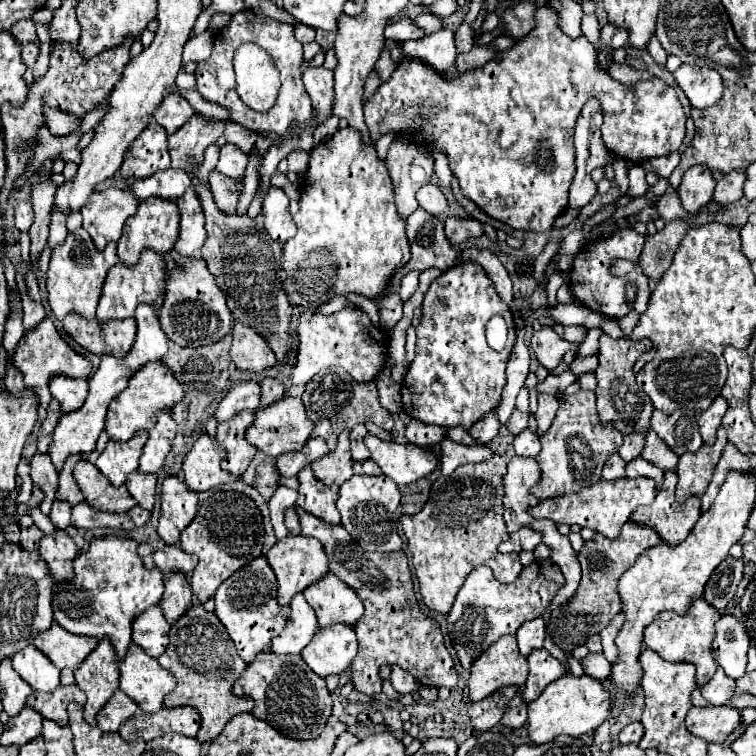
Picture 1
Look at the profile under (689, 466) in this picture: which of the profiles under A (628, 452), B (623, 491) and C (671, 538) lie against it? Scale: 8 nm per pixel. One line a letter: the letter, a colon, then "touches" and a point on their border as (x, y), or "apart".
A: apart
B: apart
C: touches (674, 492)

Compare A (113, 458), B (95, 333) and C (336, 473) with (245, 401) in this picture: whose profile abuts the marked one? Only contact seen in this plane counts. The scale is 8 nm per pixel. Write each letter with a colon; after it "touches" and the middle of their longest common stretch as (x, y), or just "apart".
A: apart
B: apart
C: apart

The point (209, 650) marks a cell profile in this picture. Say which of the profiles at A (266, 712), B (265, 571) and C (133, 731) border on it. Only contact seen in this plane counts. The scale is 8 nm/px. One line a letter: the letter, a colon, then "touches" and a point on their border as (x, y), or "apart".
A: touches (245, 696)
B: touches (230, 638)
C: touches (191, 707)

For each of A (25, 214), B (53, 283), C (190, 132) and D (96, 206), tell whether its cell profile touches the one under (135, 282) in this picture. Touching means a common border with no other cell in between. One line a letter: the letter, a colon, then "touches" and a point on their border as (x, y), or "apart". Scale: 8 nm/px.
A: apart
B: touches (102, 289)
C: apart
D: apart

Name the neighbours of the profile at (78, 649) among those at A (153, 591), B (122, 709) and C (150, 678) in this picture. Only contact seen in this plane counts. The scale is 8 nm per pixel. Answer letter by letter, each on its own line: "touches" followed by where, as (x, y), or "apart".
A: touches (76, 633)
B: apart
C: apart

